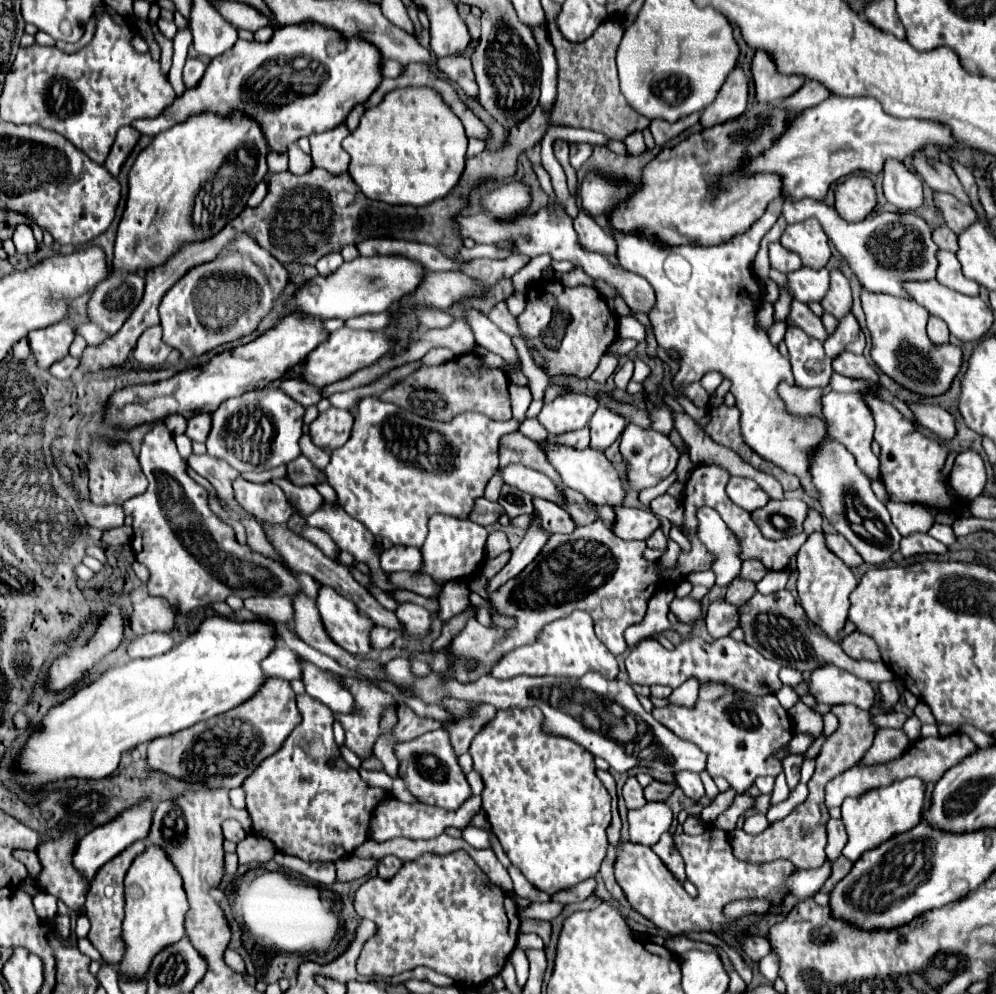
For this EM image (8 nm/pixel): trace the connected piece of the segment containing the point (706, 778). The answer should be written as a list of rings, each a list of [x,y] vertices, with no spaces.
[[[704,770],[700,773],[700,778],[705,788],[705,796],[713,800],[719,794],[719,790],[715,785],[712,777],[706,770]]]

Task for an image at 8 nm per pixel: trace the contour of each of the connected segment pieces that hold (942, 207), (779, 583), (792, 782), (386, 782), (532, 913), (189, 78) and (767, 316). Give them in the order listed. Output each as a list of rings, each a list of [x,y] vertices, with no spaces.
[[[934,192],[932,198],[934,198],[934,206],[942,214],[946,226],[952,228],[956,234],[960,234],[960,230],[964,230],[964,226],[972,224],[972,220],[976,218],[976,212],[972,208],[964,208],[964,204],[960,204],[952,194]]]
[[[780,570],[780,572],[768,572],[758,584],[758,592],[760,594],[770,594],[770,592],[778,592],[782,588],[786,588],[788,584],[788,578],[790,578],[790,572],[788,570]]]
[[[792,754],[792,756],[782,760],[782,772],[786,776],[786,784],[788,784],[790,790],[794,790],[796,784],[800,782],[800,766],[802,766],[802,762],[804,762],[802,754]]]
[[[359,768],[358,772],[360,778],[362,778],[368,786],[380,786],[382,790],[390,791],[393,780],[386,774],[386,772],[384,772],[384,770],[380,770],[380,772],[372,772],[372,770]]]
[[[560,902],[531,903],[524,911],[520,913],[520,919],[536,919],[551,921],[562,912],[562,904]]]
[[[188,58],[186,66],[184,66],[184,84],[186,88],[194,88],[198,86],[198,82],[202,80],[206,70],[206,62],[200,58]]]
[[[764,302],[761,310],[758,311],[756,316],[756,324],[764,330],[768,330],[773,324],[774,306],[771,303]]]

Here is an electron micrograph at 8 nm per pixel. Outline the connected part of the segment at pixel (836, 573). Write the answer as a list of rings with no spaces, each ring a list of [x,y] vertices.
[[[814,532],[808,536],[806,544],[800,548],[796,556],[796,566],[798,571],[798,579],[796,582],[796,590],[798,600],[806,612],[806,618],[820,626],[824,630],[824,634],[832,640],[832,642],[842,642],[842,628],[846,624],[846,616],[848,616],[848,608],[850,608],[850,592],[858,586],[856,576],[852,574],[852,570],[832,552],[828,552],[828,548],[824,548],[824,534],[822,532]]]

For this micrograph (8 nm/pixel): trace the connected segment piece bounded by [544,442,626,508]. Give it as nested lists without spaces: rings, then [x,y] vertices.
[[[544,442],[544,450],[546,450],[546,456],[548,456],[550,464],[558,470],[558,474],[562,476],[562,480],[564,480],[566,486],[582,492],[588,500],[592,500],[598,506],[616,508],[616,506],[624,504],[624,498],[626,498],[624,480],[614,470],[614,466],[604,456],[604,452],[594,450],[594,448],[584,448],[584,450],[564,448],[560,444],[548,444],[548,442]]]

